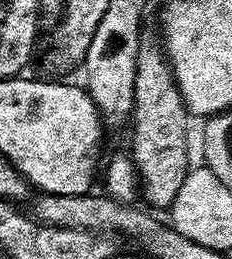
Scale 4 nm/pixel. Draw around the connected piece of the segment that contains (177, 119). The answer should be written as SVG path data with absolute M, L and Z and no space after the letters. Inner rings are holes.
M140 37L139 51L137 52L137 76L135 77L135 109L129 119L131 126L131 150L129 157L135 162L135 171L139 173L142 193L147 194L146 205L151 208L163 206L169 208L177 196L177 188L185 184L185 176L189 169L187 163L187 118L189 111L183 104L183 97L179 86L175 83L175 73L167 61L166 53L160 39Z

